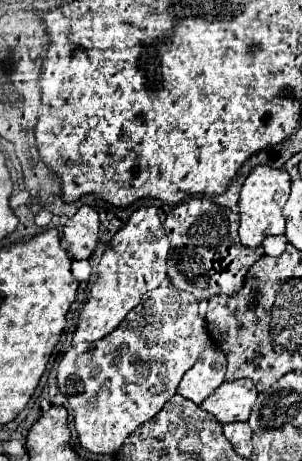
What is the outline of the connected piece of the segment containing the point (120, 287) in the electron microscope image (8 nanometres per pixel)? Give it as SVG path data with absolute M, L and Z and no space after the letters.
M154 206L138 208L124 228L120 228L108 242L100 264L96 268L98 280L90 290L88 302L80 310L80 320L72 338L72 344L96 342L116 330L126 314L144 298L146 292L158 288L166 278L166 258L170 242Z

